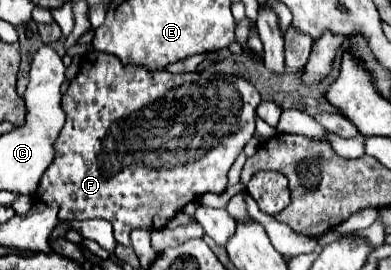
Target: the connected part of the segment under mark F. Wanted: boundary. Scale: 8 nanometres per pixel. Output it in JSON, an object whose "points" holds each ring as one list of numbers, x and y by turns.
{"points":[[91,51,91,53,83,55,79,73,71,81,69,89,63,95,63,111,67,113,67,121,65,121,65,125,63,125,63,129,61,129,57,141,55,141,57,155,55,155,49,171,45,171,43,181,41,181,35,197,45,199,47,203,57,201,61,205,61,211,59,211,61,221,83,221,83,219,107,219,107,221,111,221,117,243,127,247,129,245,129,233,135,227,161,229,177,213,177,209,181,211,189,201,199,199,207,191,211,191,211,193,223,193,225,191,229,167,233,165,233,161,237,159,237,155,245,147,245,143,255,135,255,117,257,117,255,109,257,109,259,103,261,103,259,91,247,79,241,79,237,75,207,73,207,71,173,75,165,69,149,71,143,65,123,65,113,55,107,55,107,53,101,53,101,51]]}

